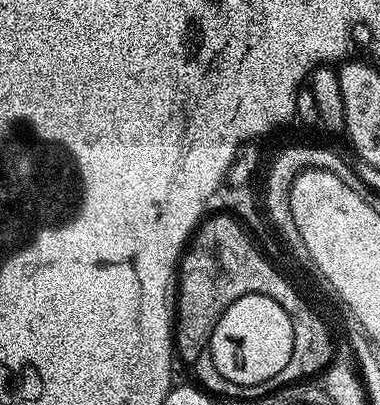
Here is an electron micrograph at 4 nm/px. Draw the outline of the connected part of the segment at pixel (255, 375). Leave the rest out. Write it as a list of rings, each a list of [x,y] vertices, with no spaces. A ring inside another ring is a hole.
[[[247,294],[218,320],[210,335],[210,353],[218,372],[240,385],[262,384],[270,376],[278,376],[286,364],[290,364],[290,352],[294,348],[294,328],[290,325],[290,316],[270,300],[270,296]]]

